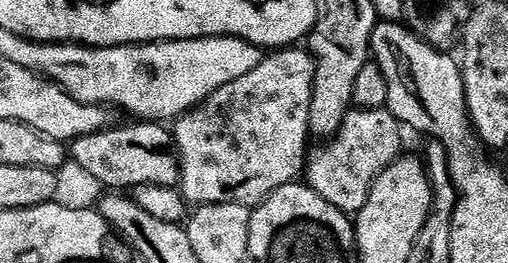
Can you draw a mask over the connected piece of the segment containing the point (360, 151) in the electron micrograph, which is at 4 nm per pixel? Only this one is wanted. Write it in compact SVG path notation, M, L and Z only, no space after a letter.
M387 109L350 110L339 133L308 152L303 172L308 186L331 201L335 209L346 213L361 211L371 193L373 182L402 154L401 131L402 124Z

